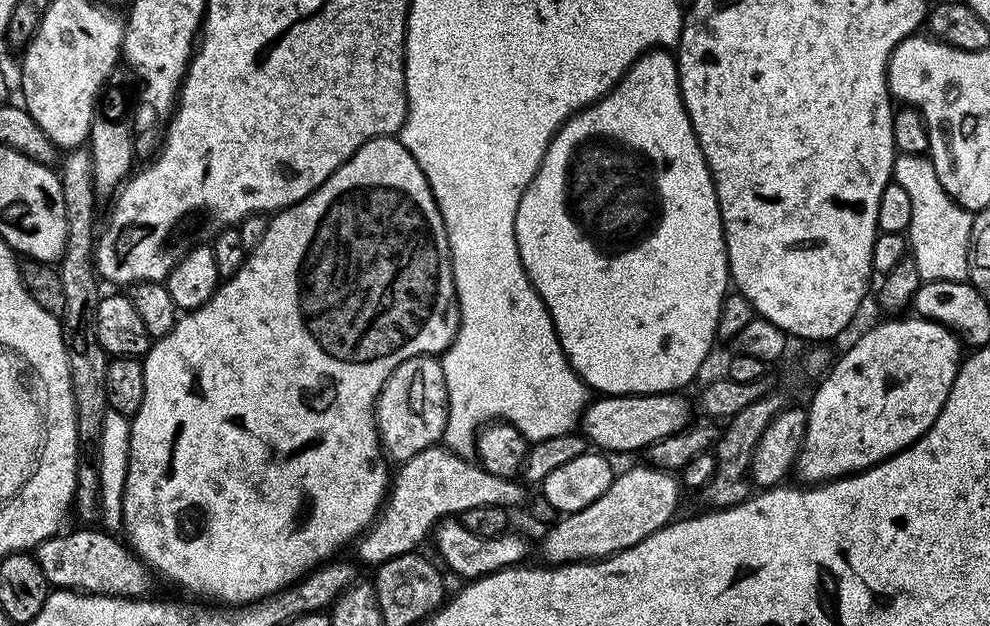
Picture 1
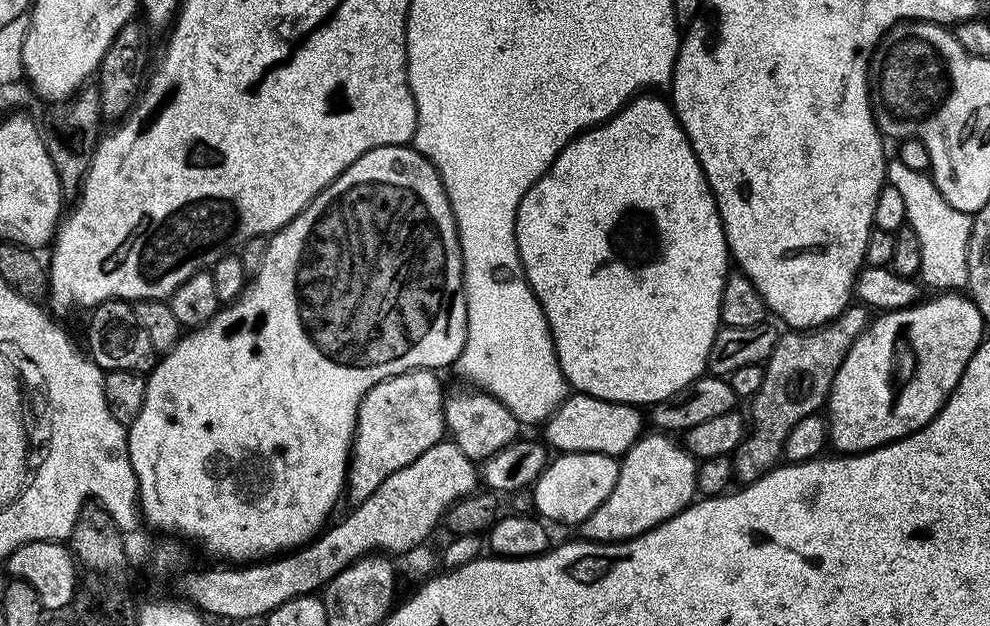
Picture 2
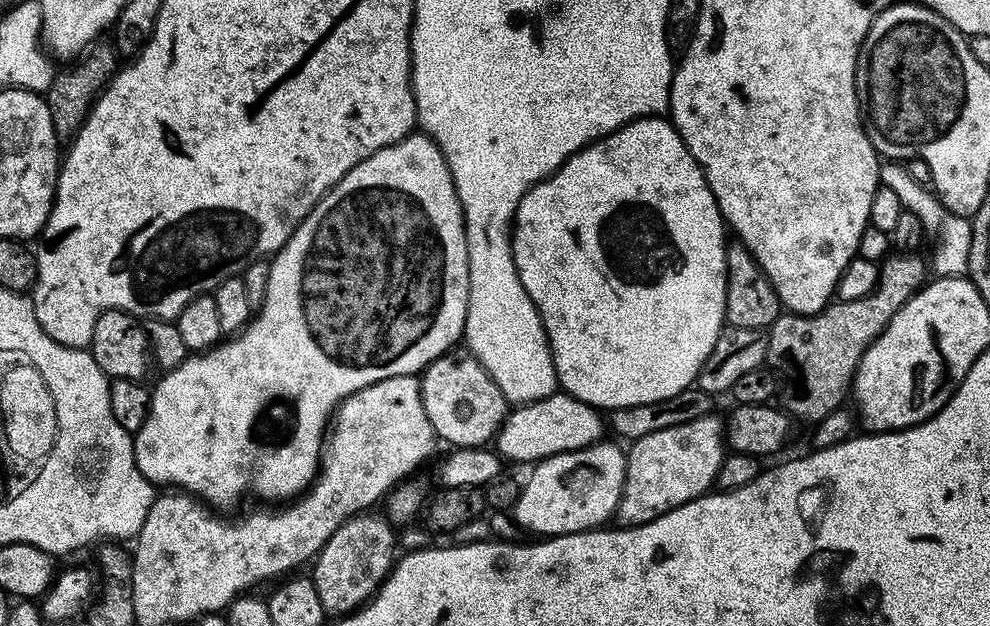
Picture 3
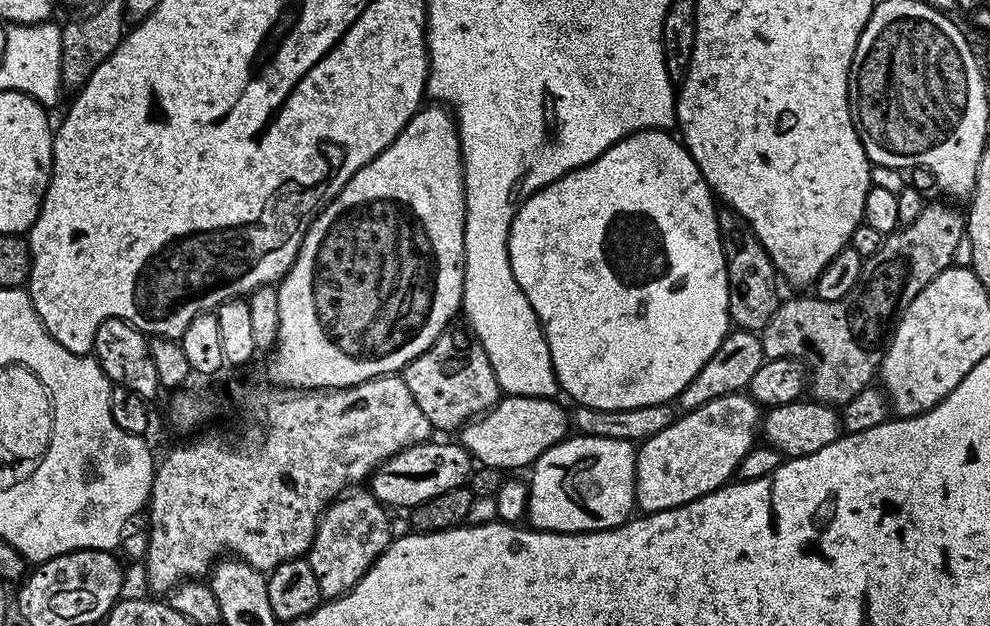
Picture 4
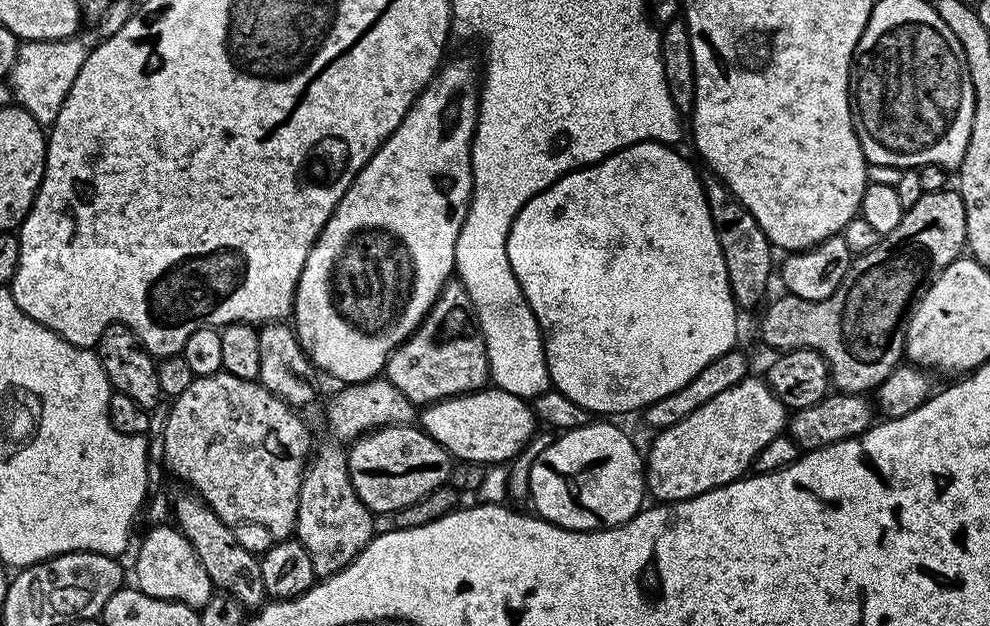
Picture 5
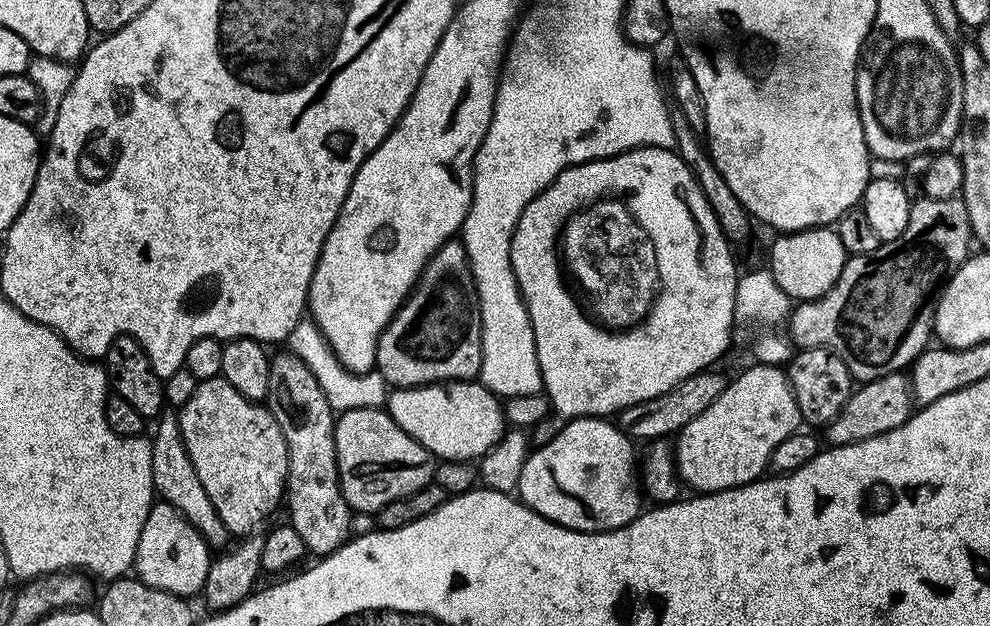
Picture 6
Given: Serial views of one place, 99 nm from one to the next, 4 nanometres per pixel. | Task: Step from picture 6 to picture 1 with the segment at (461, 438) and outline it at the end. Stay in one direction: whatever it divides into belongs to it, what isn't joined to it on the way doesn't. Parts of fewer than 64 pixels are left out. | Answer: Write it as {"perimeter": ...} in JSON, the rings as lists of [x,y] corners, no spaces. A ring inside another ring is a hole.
{"perimeter":[[[680,394],[659,396],[606,396],[593,399],[584,409],[582,432],[597,449],[605,453],[647,450],[662,438],[680,432],[689,423],[688,404]]]}

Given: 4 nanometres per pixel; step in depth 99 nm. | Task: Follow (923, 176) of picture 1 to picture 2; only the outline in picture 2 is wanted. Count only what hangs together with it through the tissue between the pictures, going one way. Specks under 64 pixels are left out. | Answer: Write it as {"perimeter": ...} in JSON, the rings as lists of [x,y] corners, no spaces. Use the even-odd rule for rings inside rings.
{"perimeter":[[[898,158],[887,161],[886,180],[894,186],[894,190],[902,193],[908,215],[907,227],[912,228],[922,242],[919,279],[925,285],[928,283],[930,287],[936,288],[932,290],[963,289],[968,282],[968,243],[973,217],[962,210],[954,210],[954,206],[942,198],[935,180],[928,172],[910,170],[910,166],[902,166]]]}

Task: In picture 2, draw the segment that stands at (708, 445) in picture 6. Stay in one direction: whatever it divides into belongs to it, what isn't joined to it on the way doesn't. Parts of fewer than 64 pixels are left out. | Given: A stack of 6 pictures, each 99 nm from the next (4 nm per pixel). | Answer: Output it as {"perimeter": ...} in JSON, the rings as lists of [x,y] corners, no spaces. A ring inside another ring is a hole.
{"perimeter":[[[641,435],[619,461],[618,482],[614,482],[614,490],[606,498],[606,502],[602,502],[602,506],[598,506],[598,510],[594,510],[594,514],[584,520],[583,539],[593,540],[595,544],[632,540],[678,515],[697,499],[696,457],[683,443],[676,441],[675,444],[671,435],[648,435]]]}

